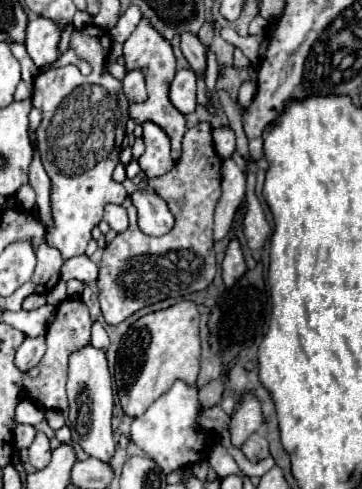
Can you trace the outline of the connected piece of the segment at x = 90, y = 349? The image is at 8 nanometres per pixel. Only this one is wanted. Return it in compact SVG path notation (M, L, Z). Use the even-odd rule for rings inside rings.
M91 343L83 349L77 349L69 357L69 381L67 381L67 397L69 397L69 425L71 437L75 443L83 447L91 457L111 461L115 453L115 441L111 431L113 417L113 383L107 365L107 351L97 349Z

